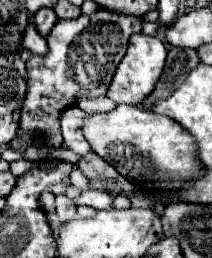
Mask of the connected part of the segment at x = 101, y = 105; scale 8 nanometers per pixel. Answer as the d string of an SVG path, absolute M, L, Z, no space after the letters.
M99 96L99 98L79 98L77 106L83 112L109 112L109 110L115 108L115 104L107 96Z

